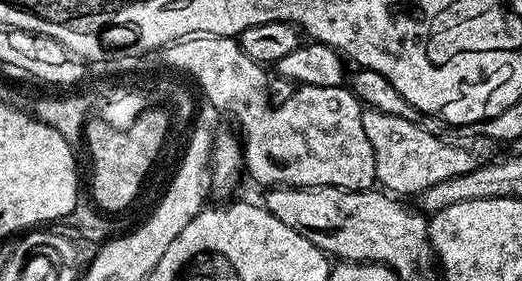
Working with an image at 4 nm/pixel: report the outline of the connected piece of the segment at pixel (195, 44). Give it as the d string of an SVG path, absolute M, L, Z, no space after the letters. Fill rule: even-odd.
M191 35L187 38L180 39L176 43L171 43L165 48L164 55L166 59L178 71L187 71L192 78L198 82L198 87L202 90L202 95L215 107L218 111L223 111L226 115L231 115L238 122L238 127L242 130L240 134L240 142L242 145L242 157L244 160L244 171L248 176L251 175L258 183L263 183L263 188L273 189L276 187L339 187L345 191L369 191L376 183L376 157L372 153L372 145L368 145L368 137L364 134L364 125L362 124L363 104L357 95L349 86L341 87L307 87L299 86L296 94L288 97L288 101L284 101L284 105L270 106L268 98L268 74L267 68L261 63L252 61L252 57L248 57L244 53L241 42L237 38L229 35Z

